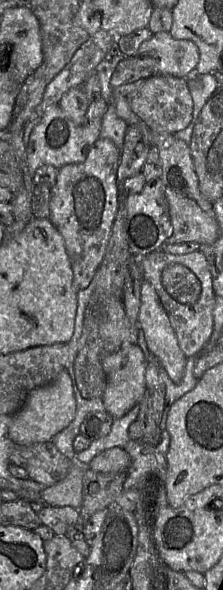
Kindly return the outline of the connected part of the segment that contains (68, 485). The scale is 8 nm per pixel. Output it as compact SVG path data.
M73 462L64 479L41 491L39 497L42 502L51 506L80 509L83 500L83 479L88 469L87 465Z

